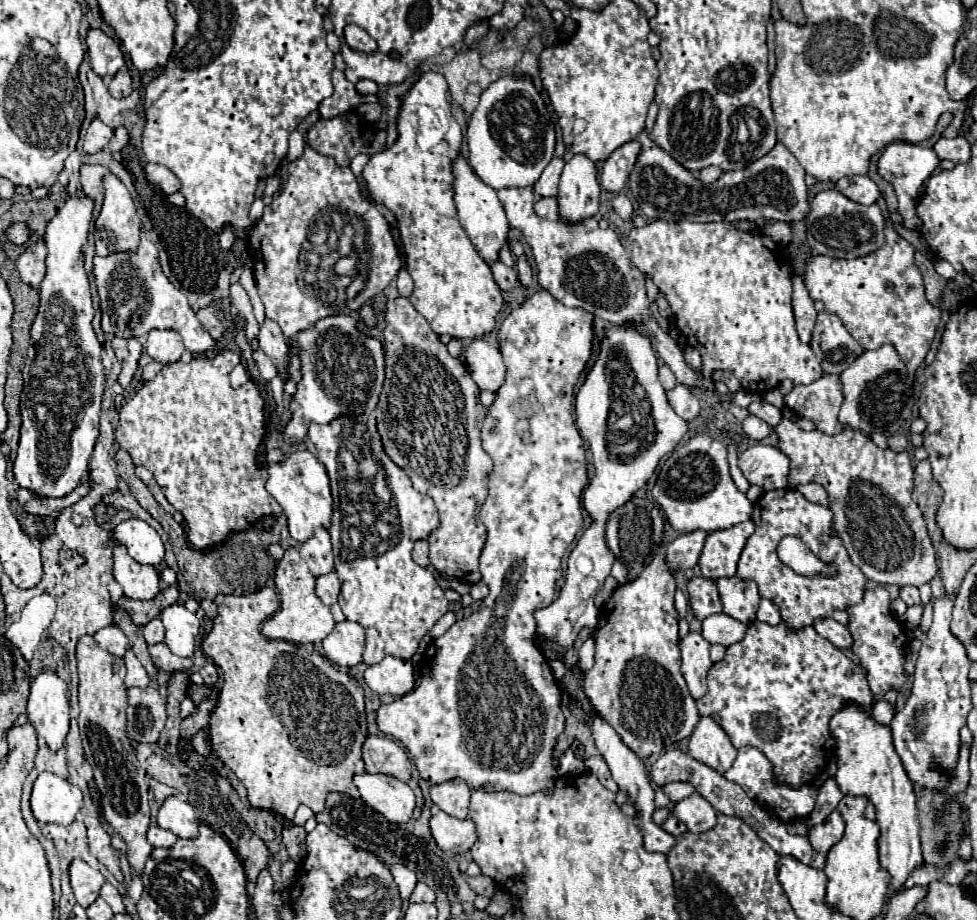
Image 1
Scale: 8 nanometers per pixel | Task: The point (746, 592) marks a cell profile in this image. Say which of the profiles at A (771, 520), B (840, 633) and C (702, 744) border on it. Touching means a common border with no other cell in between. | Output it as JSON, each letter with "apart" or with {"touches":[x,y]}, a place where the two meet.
{"A":{"touches":[754,582]},"B":"apart","C":"apart"}

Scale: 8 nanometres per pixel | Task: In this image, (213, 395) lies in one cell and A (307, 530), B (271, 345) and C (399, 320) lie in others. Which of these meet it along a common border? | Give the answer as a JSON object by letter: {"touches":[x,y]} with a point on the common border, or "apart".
{"A":{"touches":[267,478]},"B":"apart","C":"apart"}

